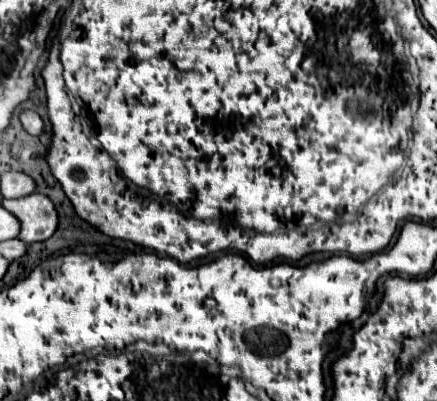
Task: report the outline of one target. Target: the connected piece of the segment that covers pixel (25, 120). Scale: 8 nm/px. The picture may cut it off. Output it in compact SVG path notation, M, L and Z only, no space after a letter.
M22 110L22 112L18 114L18 118L20 118L20 122L22 122L22 126L24 126L24 130L26 130L28 134L32 134L32 136L40 136L40 134L42 134L44 124L42 124L40 116L38 116L34 110Z

